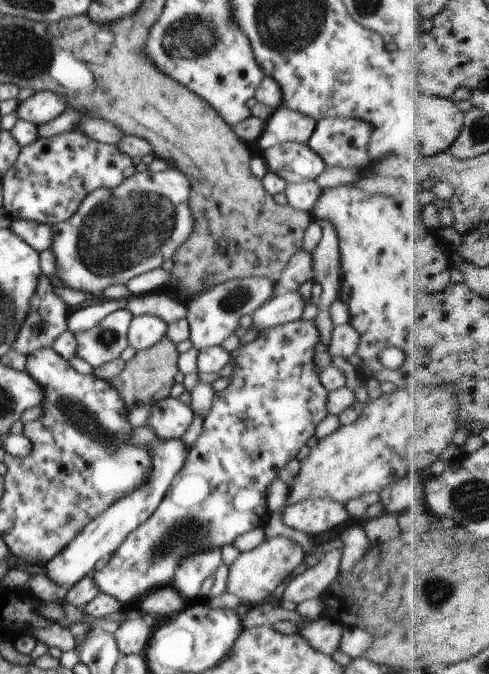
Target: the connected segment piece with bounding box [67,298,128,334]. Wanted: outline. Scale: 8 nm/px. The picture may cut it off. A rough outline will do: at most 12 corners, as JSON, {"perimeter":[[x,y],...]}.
{"perimeter":[[98,299],[71,309],[68,331],[84,332],[119,309],[128,300]]}

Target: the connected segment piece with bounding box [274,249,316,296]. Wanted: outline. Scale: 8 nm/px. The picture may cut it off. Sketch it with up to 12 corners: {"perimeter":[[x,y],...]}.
{"perimeter":[[298,250],[276,280],[274,295],[293,292],[314,278],[313,253]]}

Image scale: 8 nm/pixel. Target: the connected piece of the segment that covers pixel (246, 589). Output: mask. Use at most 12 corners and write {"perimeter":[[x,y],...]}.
{"perimeter":[[267,538],[229,566],[225,590],[248,606],[270,599],[304,548]]}

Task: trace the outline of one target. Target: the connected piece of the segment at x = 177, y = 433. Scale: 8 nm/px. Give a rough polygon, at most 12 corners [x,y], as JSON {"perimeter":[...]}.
{"perimeter":[[167,397],[152,404],[144,426],[158,441],[181,438],[194,414]]}

